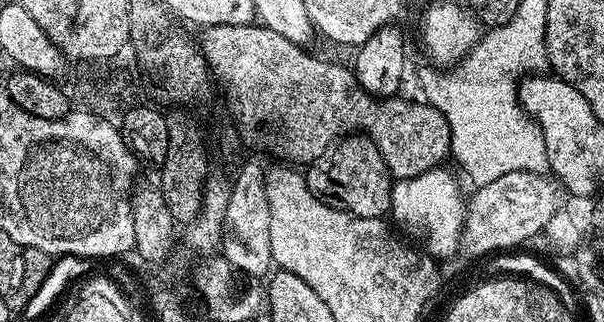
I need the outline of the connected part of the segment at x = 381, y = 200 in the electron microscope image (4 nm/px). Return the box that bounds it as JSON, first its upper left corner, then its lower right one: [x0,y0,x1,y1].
[304,133,394,219]

